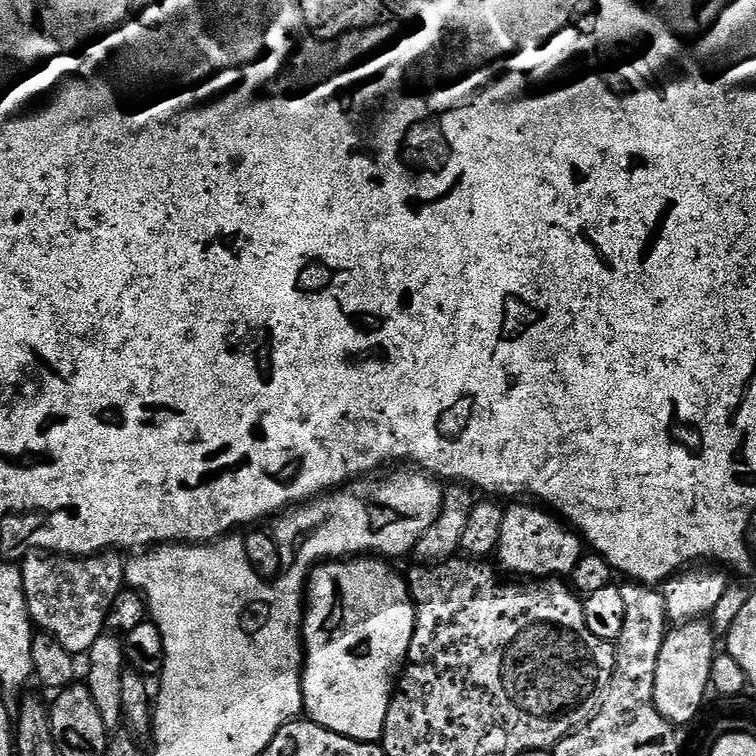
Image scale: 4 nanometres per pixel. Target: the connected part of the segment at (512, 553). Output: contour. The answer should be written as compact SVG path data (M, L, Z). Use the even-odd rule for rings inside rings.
M520 502L509 503L512 505L504 508L502 534L494 553L495 559L500 559L499 567L504 567L508 572L517 572L520 578L571 577L580 557L586 552L583 539L559 515L532 502L516 503Z

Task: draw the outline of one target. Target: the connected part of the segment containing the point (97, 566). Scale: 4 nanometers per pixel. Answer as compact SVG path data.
M116 550L79 558L55 554L29 554L23 557L19 569L33 625L62 642L66 651L86 654L97 638L105 635L110 608L126 588L124 561L125 557Z

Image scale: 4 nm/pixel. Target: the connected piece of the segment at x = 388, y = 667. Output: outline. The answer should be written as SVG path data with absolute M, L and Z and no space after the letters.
M345 558L343 560L329 560L316 565L308 575L306 589L306 607L304 610L304 673L302 674L302 692L304 694L304 712L312 723L322 726L326 730L334 730L334 734L342 734L351 740L374 744L384 739L386 714L390 710L392 695L396 693L396 685L400 673L406 667L410 642L414 638L416 629L416 603L412 601L412 593L408 591L408 581L391 568L389 561L384 558Z

